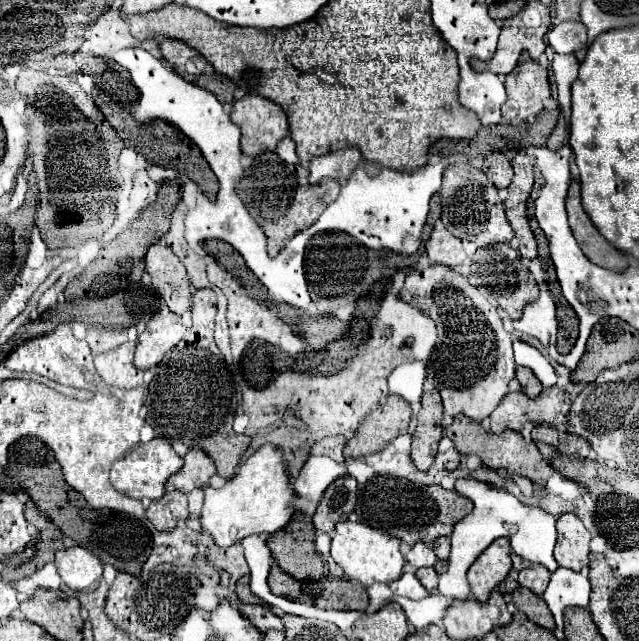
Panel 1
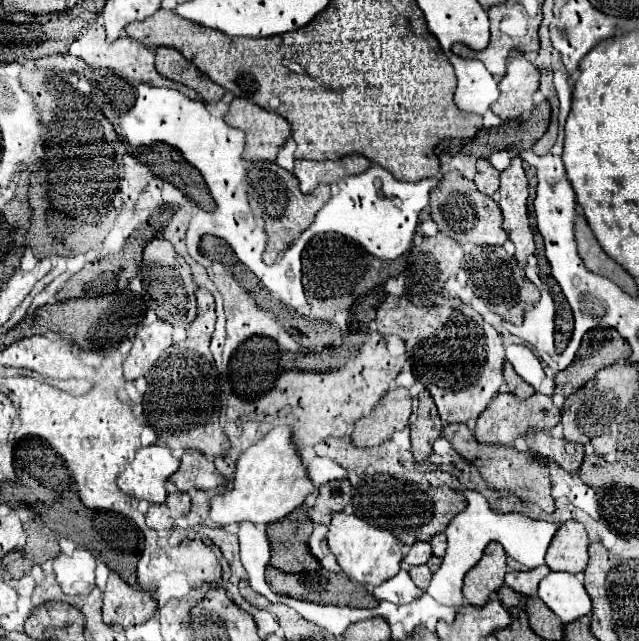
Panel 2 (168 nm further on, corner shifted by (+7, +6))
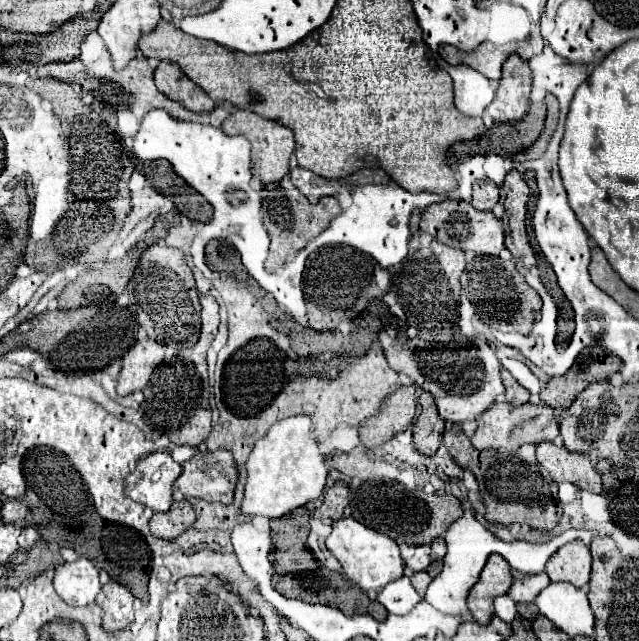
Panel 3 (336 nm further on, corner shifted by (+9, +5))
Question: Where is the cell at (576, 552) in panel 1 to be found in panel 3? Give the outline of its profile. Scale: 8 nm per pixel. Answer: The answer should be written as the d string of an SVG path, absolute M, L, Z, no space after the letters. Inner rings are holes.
M574 539L562 545L546 563L550 581L570 581L576 587L584 587L590 579L590 549L582 539Z

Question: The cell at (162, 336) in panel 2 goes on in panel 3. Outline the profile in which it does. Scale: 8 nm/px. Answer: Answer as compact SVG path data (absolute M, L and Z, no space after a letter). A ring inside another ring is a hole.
M154 339L136 343L126 355L118 379L118 395L130 395L136 389L144 389L150 381L154 367L164 359L166 347Z

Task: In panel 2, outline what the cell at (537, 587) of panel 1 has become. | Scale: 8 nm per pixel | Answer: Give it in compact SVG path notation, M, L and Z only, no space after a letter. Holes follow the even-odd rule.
M540 566L536 570L528 570L528 572L510 572L510 574L506 574L506 586L510 586L518 594L536 596L538 584L548 572L550 572L548 566Z

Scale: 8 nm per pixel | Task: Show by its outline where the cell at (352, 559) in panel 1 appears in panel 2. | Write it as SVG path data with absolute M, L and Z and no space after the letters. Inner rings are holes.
M338 512L332 516L330 530L328 530L328 546L332 554L338 558L342 572L354 582L380 586L382 582L386 582L388 578L400 572L400 562L402 562L400 540L392 532L370 526L368 522L364 522L354 514Z

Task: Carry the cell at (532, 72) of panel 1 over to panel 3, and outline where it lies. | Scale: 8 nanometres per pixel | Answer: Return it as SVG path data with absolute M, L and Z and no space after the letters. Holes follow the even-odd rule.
M512 53L504 61L496 97L486 111L498 123L518 121L530 109L530 89L532 89L532 71L528 67L528 61Z

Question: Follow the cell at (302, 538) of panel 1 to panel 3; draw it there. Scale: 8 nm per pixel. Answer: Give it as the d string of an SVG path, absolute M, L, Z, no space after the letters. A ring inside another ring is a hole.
M300 507L284 515L280 525L274 521L272 531L272 545L274 545L274 569L276 573L298 573L298 571L314 571L318 569L312 551L308 549L306 537L310 531L308 525L310 507Z

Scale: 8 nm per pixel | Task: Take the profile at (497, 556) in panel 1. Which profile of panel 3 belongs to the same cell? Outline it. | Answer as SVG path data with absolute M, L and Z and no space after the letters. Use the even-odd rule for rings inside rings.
M492 553L478 577L478 583L468 593L468 609L478 623L490 621L494 613L494 599L508 593L512 583L510 565L498 553Z

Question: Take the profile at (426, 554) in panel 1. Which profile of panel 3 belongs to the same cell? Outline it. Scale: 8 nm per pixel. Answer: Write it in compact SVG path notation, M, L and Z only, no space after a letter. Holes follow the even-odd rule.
M430 545L416 547L416 553L406 561L412 571L424 571L430 565Z

